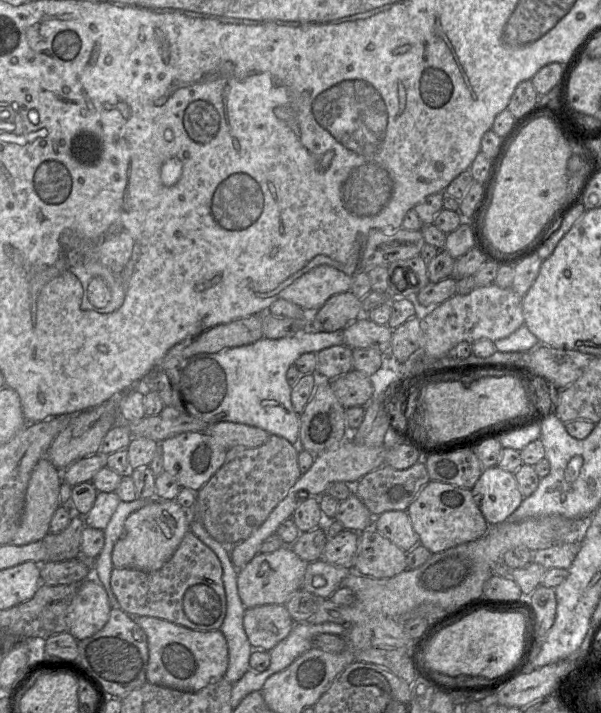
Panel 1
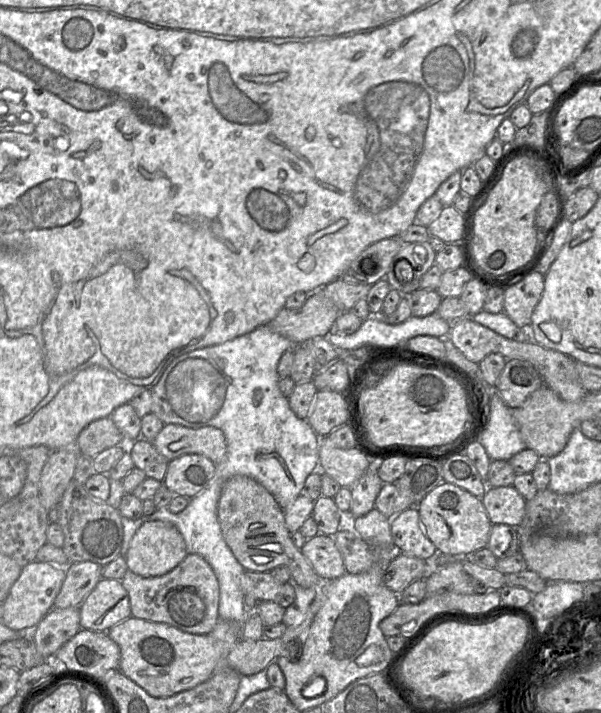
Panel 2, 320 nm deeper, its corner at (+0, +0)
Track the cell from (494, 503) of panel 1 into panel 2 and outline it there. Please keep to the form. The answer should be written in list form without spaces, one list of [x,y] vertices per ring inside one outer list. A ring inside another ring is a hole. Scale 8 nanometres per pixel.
[[[514,486],[487,487],[481,500],[492,524],[521,525],[526,499]]]

